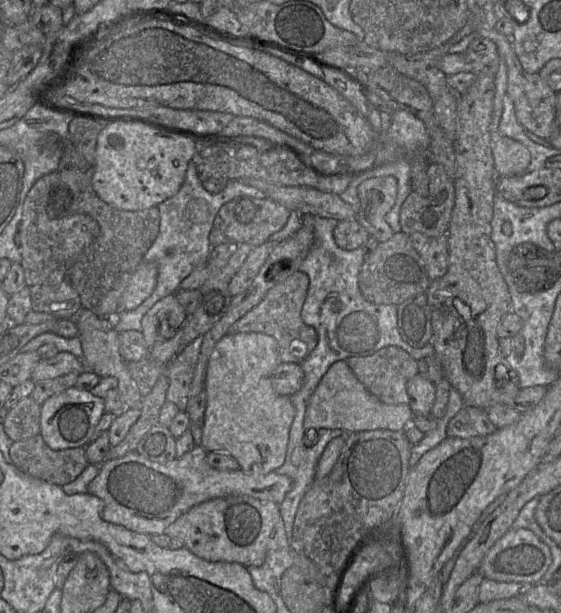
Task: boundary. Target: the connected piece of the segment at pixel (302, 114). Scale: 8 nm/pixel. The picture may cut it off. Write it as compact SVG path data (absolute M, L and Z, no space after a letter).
M144 17L129 21L122 27L102 30L82 41L77 50L76 71L51 89L47 99L58 106L71 108L89 104L118 109L165 106L251 117L272 125L316 150L342 156L366 154L377 142L377 135L369 122L323 79L267 52L214 40L190 25L161 18Z

